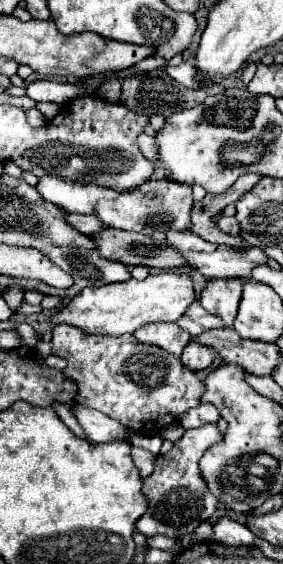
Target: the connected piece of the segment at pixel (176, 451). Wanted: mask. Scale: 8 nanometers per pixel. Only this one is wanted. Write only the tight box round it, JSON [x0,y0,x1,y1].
[136,423,222,539]

